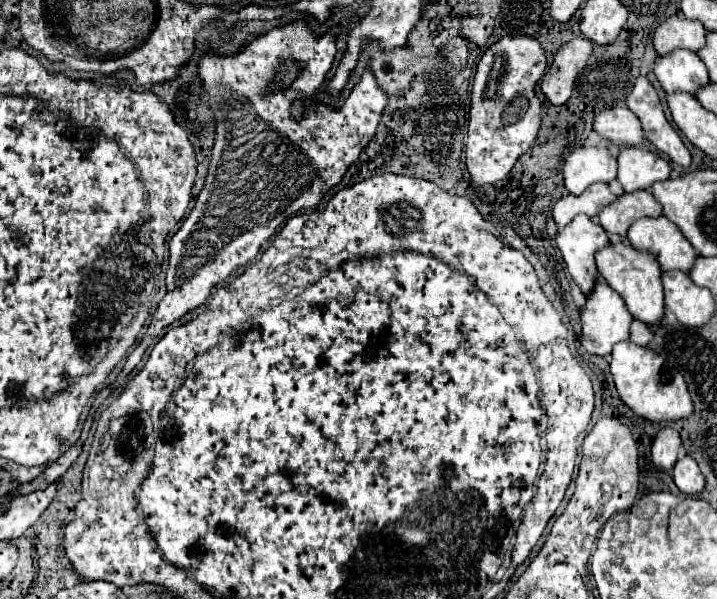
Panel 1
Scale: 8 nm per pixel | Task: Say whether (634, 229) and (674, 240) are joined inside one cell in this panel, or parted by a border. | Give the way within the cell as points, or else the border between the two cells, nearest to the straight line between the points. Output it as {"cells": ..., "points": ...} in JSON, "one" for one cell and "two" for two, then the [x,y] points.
{"cells":"one","points":[[655,234]]}

